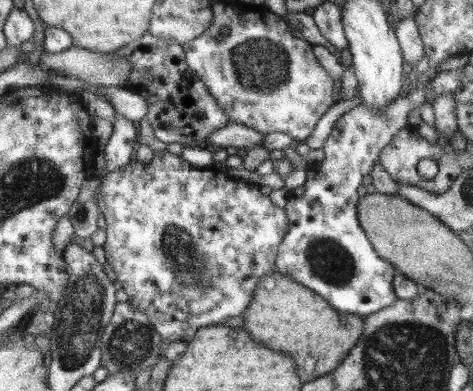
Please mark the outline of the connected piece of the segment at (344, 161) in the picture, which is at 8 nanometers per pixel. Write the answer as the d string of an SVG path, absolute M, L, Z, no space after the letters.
M408 95L399 97L384 105L382 110L371 110L367 106L358 105L343 113L331 129L321 149L324 157L317 163L315 171L308 167L304 184L297 189L287 191L287 203L284 206L290 227L286 237L278 248L277 266L279 273L290 277L299 285L314 290L324 298L336 311L351 313L357 316L369 316L394 303L393 279L397 271L394 266L383 259L370 244L369 238L357 225L357 187L361 185L363 175L372 172L372 167L379 160L380 152L395 135L407 126L406 120L413 104L418 103L420 96Z

